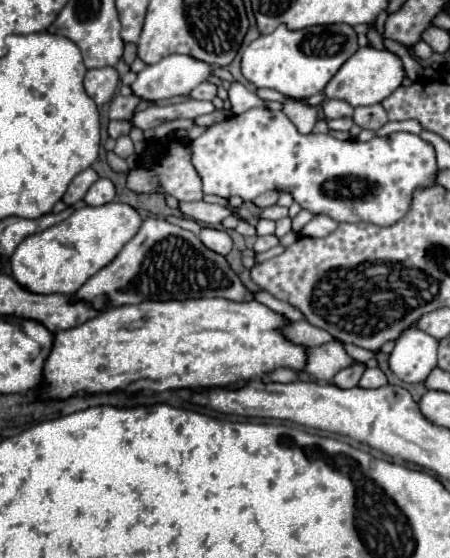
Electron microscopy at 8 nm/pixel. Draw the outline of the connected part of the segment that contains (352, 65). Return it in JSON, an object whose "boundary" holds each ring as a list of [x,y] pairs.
{"boundary":[[[359,47],[357,53],[349,57],[349,61],[345,61],[345,65],[333,75],[323,93],[327,99],[341,99],[351,103],[353,107],[375,105],[389,97],[389,93],[393,93],[401,85],[403,77],[405,77],[403,63],[395,53],[379,51],[373,47]]]}

